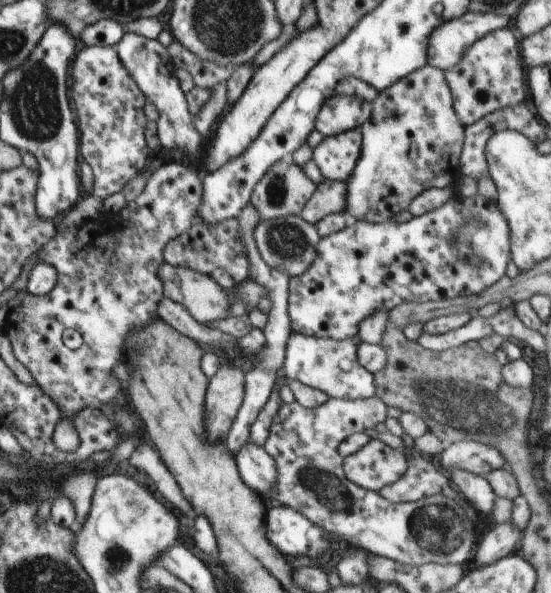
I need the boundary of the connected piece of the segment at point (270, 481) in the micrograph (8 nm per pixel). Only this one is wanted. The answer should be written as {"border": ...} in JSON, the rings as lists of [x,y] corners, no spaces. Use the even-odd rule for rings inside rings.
{"border":[[[248,442],[236,454],[235,461],[244,484],[261,494],[264,501],[275,492],[276,463],[264,448]]]}

